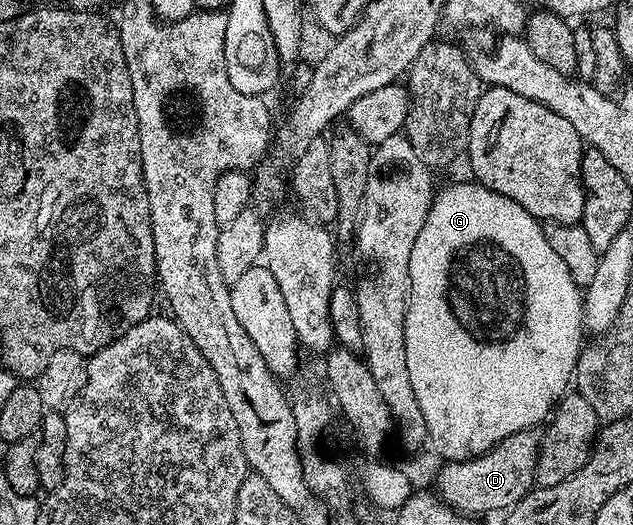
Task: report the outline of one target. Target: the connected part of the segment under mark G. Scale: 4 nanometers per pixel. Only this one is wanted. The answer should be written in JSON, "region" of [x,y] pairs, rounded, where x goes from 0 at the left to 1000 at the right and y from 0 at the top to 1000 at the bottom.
{"region":[[[752,343],[739,345],[716,347],[711,354],[700,356],[698,362],[695,356],[686,368],[684,387],[675,404],[675,419],[668,419],[668,434],[662,434],[662,451],[656,455],[656,472],[649,472],[649,488],[652,490],[649,520],[652,531],[646,543],[646,577],[640,596],[640,661],[643,663],[643,709],[649,714],[649,739],[656,739],[656,762],[662,762],[662,785],[668,785],[668,800],[675,808],[676,840],[681,844],[681,850],[684,842],[686,853],[698,865],[698,874],[711,880],[736,880],[741,872],[769,863],[782,846],[801,838],[801,830],[807,830],[814,823],[826,823],[828,819],[853,813],[869,794],[870,783],[882,760],[900,741],[902,730],[908,720],[912,682],[921,665],[921,650],[918,651],[918,636],[921,638],[921,552],[919,547],[908,541],[908,533],[902,533],[902,518],[896,518],[896,503],[889,503],[889,495],[883,495],[883,486],[870,474],[870,465],[864,465],[864,450],[861,448],[856,425],[850,417],[842,415],[839,404],[833,404],[820,389],[814,389],[814,381],[801,381],[801,373],[761,354]]]}

